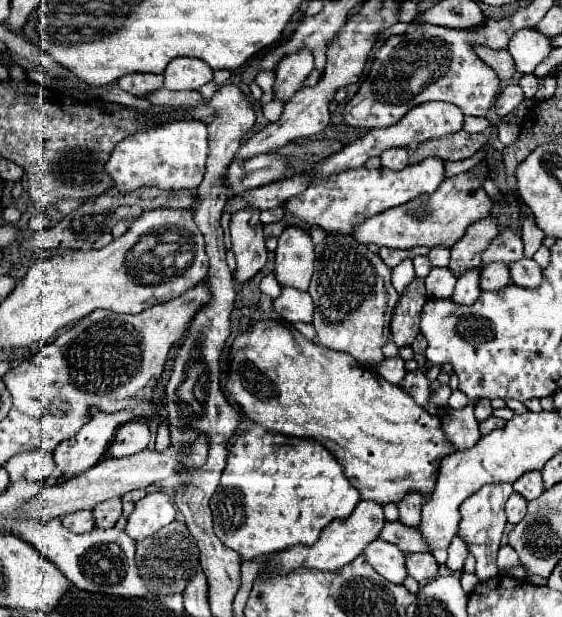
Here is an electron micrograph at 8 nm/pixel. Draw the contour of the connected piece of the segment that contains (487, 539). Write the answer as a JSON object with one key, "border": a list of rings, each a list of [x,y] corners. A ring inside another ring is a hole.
{"border":[[[492,483],[470,495],[460,507],[458,535],[468,545],[494,545],[496,555],[498,543],[494,537],[502,537],[506,525],[504,505],[510,493],[514,493],[510,483]]]}

